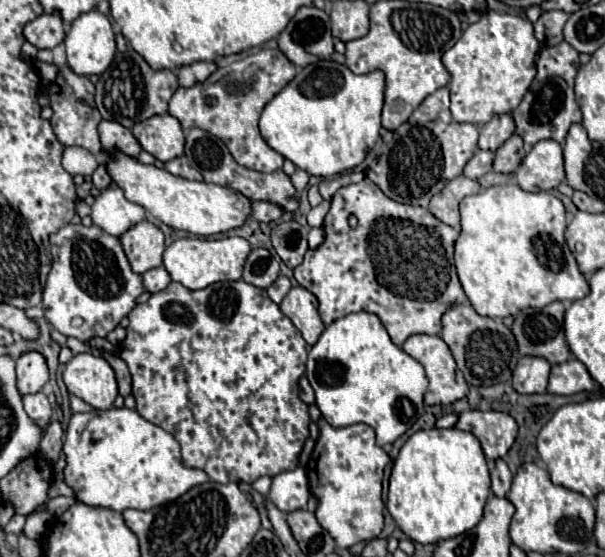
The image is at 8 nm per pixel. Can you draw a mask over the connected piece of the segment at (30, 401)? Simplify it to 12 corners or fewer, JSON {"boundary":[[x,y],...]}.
{"boundary":[[44,393],[24,397],[28,417],[42,429],[52,417],[50,401]]}

